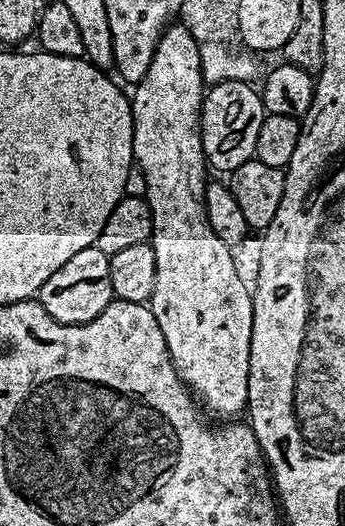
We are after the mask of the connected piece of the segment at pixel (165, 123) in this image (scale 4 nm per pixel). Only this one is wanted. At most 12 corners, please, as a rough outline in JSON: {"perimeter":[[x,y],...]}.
{"perimeter":[[200,43],[134,86],[149,307],[208,414],[247,408],[252,290],[209,227]]}

